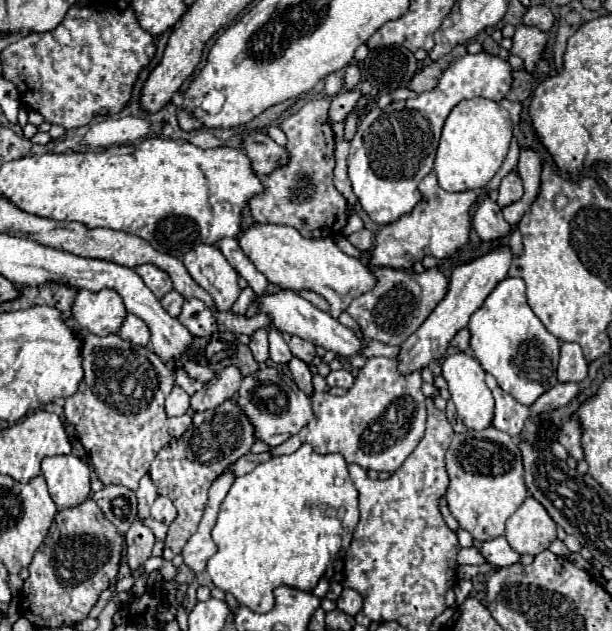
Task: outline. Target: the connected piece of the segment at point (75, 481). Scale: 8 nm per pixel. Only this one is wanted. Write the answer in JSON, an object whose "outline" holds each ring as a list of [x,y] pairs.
{"outline":[[[74,454],[42,460],[42,476],[58,510],[82,504],[90,494],[90,470]]]}

